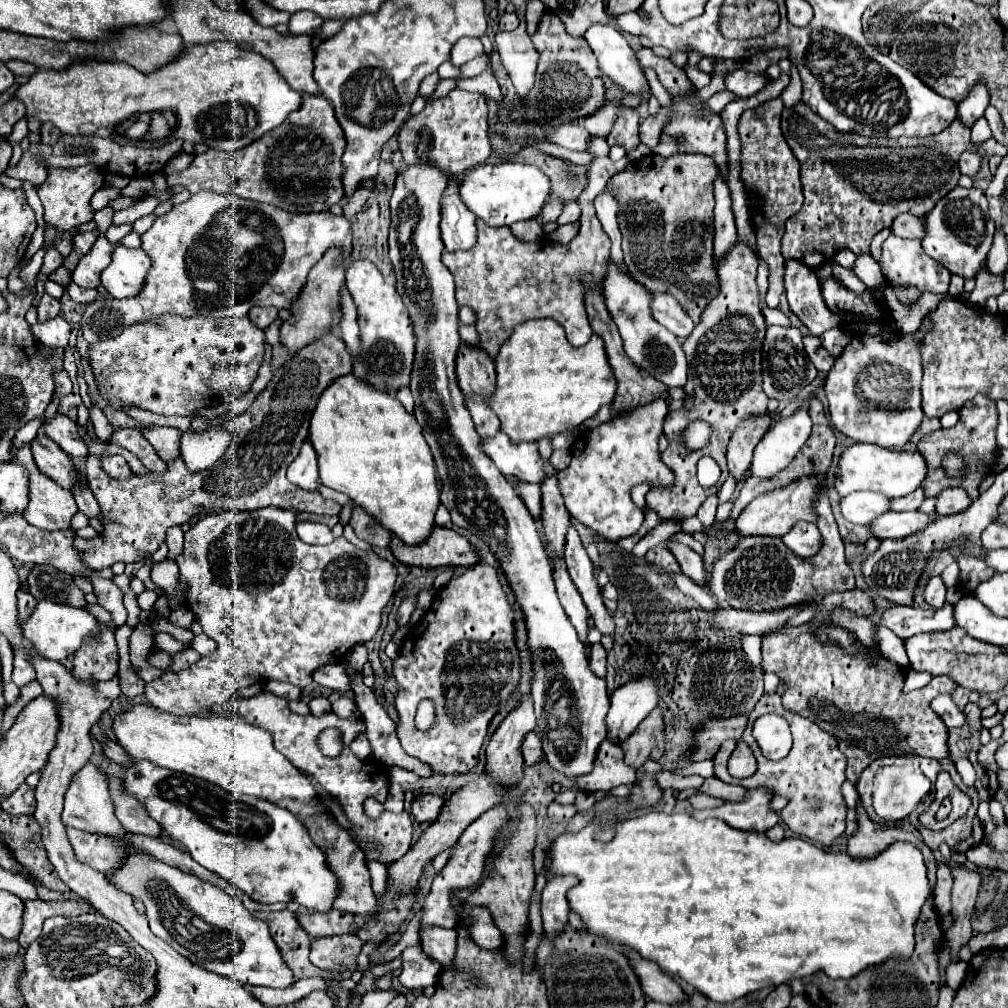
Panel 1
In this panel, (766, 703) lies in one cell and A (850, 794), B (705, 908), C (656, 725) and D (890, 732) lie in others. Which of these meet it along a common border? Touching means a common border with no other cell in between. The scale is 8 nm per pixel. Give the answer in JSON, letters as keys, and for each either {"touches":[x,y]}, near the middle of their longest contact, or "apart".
{"A":{"touches":[842,795]},"B":{"touches":[813,842]},"C":"apart","D":{"touches":[818,726]}}

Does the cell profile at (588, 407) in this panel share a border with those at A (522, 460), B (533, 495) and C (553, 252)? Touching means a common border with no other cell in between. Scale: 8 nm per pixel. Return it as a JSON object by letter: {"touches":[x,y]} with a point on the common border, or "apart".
{"A":{"touches":[514,441]},"B":"apart","C":{"touches":[541,318]}}

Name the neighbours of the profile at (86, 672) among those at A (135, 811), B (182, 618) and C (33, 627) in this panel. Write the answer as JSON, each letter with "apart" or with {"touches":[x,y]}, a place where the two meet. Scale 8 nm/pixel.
{"A":"apart","B":"apart","C":{"touches":[90,639]}}

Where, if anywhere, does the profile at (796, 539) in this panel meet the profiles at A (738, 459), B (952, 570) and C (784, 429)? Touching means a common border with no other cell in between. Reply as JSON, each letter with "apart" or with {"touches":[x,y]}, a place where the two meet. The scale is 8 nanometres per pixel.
{"A":"apart","B":"apart","C":"apart"}

